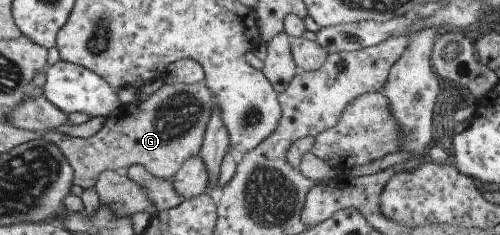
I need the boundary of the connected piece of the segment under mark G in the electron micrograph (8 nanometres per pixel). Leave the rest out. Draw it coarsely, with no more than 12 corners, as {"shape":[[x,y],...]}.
{"shape":[[164,84],[86,138],[46,131],[72,183],[141,165],[170,180],[198,155],[213,95]]}

